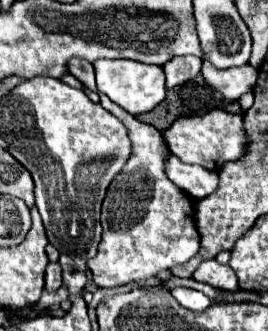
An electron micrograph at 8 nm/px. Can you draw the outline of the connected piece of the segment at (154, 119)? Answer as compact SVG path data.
M197 75L195 79L169 89L163 105L157 105L151 113L143 113L137 119L165 131L171 123L175 123L175 119L195 117L211 109L227 109L229 113L235 113L239 111L239 103L227 103L213 87L205 83L201 75Z

